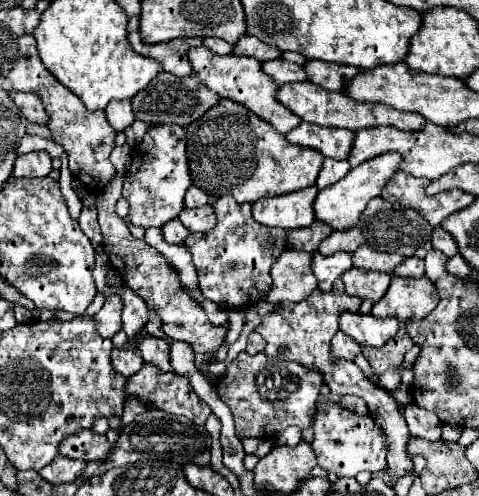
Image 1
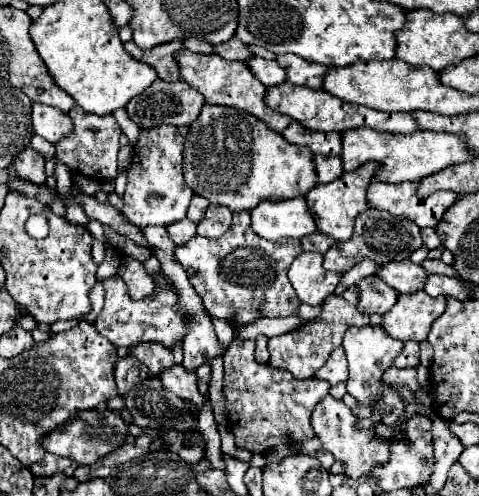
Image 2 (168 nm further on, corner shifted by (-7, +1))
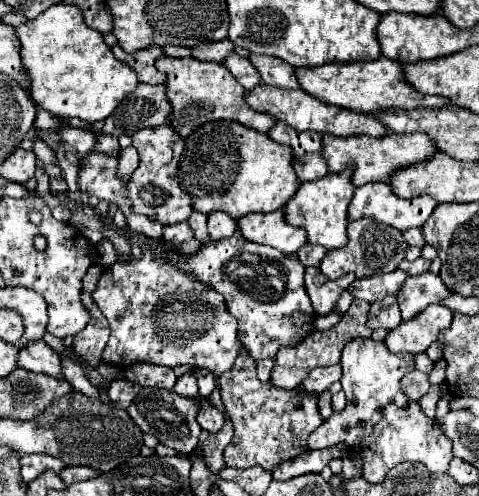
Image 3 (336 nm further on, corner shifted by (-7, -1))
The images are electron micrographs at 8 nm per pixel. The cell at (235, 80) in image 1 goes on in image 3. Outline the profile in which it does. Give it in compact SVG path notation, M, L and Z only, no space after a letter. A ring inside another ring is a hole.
M162 56L156 60L156 68L168 76L166 92L174 110L170 126L176 132L180 132L180 136L184 138L192 130L196 130L198 126L210 120L236 120L244 126L256 128L258 132L268 132L276 124L276 118L262 112L254 112L252 108L248 108L248 104L244 104L246 88L242 88L242 84L232 76L232 72L228 72L228 68L224 68L218 62L200 62L194 58Z

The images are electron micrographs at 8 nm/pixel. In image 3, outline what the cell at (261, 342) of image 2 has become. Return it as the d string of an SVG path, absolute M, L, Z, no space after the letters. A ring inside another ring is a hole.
M264 358L264 360L258 360L256 362L256 372L258 372L258 378L262 382L268 382L270 380L270 372L274 368L274 360L272 358Z

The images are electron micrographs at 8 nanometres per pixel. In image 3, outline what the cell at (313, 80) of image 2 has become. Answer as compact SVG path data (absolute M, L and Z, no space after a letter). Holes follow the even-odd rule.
M250 54L250 62L258 68L266 84L278 88L300 88L300 82L296 78L296 68L292 68L288 62L260 54Z

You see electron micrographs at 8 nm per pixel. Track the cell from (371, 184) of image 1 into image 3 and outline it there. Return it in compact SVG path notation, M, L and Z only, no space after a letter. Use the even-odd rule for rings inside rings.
M346 168L344 172L338 172L338 174L328 174L322 180L302 182L296 196L284 206L286 220L292 226L306 228L310 244L320 244L328 250L342 248L348 242L346 226L348 226L348 204L352 196L354 196L352 168Z

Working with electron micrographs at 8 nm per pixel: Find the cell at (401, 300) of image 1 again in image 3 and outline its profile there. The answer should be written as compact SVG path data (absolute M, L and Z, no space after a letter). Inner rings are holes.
M430 304L416 320L402 320L400 326L388 330L386 346L390 352L410 352L420 354L436 342L436 336L442 328L448 328L452 322L452 310L442 304Z

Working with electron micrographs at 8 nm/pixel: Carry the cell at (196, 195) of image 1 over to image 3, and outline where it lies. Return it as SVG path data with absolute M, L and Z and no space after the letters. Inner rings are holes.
M192 212L190 214L190 218L188 218L188 224L190 224L190 228L194 230L194 236L196 236L196 240L200 240L200 242L208 242L208 230L206 230L206 216L202 214L202 212Z

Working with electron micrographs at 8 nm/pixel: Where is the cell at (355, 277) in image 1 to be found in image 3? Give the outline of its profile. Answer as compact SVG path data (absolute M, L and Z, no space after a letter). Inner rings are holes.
M386 296L386 300L376 300L376 304L370 304L368 314L368 328L394 328L400 324L400 308L396 302L396 296Z

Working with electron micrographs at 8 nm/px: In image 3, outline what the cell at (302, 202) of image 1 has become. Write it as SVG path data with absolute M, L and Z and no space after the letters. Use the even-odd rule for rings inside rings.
M276 210L270 214L246 214L238 220L238 228L242 230L242 236L246 240L278 248L286 254L296 252L308 242L308 238L304 236L304 228L292 228L292 224L284 220L284 210Z

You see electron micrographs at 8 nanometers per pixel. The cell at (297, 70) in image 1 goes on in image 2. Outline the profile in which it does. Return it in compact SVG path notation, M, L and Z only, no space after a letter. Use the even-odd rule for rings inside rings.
M254 56L254 58L248 58L244 64L250 68L250 72L252 72L266 88L284 82L284 70L280 70L280 66L276 66L276 60L264 60L264 58Z

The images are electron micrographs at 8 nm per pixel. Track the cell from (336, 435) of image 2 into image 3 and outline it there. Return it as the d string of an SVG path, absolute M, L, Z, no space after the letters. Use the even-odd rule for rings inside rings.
M328 390L318 396L318 408L320 408L322 418L328 420L328 416L332 414L332 400L330 400L330 392L328 392Z

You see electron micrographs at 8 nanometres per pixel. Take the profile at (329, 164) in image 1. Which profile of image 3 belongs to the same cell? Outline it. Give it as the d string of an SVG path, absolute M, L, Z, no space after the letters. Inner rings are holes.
M306 154L294 160L294 170L300 178L300 182L312 182L320 180L328 174L328 164L324 164L322 154Z

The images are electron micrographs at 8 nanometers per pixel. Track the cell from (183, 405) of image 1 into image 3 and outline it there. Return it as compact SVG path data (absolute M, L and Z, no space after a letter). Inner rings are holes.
M196 370L196 378L198 378L198 388L200 388L200 396L208 396L214 390L214 376L208 370Z

